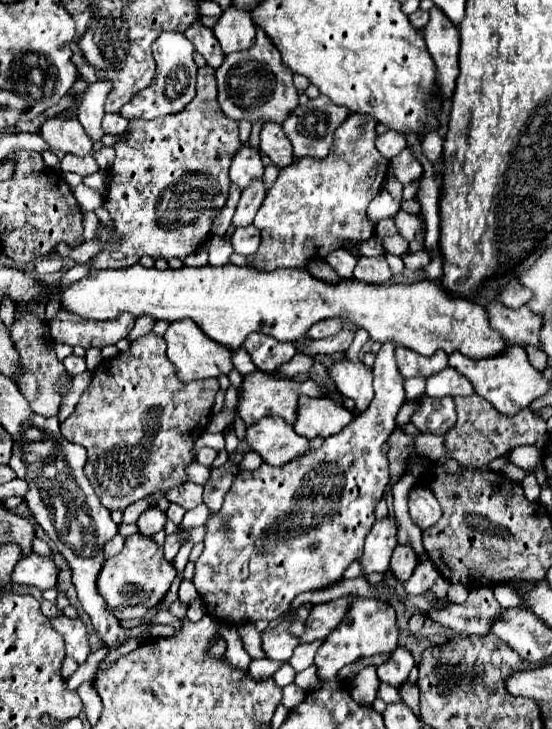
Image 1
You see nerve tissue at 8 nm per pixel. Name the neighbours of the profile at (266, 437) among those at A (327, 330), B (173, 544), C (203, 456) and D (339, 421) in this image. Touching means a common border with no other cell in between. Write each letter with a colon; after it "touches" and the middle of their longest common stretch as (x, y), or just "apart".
A: apart
B: apart
C: apart
D: touches (300, 433)

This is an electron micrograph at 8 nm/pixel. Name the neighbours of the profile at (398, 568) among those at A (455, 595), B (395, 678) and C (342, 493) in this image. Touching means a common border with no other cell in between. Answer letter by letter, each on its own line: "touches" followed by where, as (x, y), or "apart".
A: apart
B: apart
C: apart

